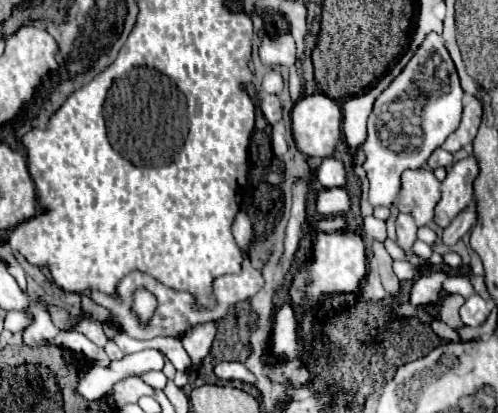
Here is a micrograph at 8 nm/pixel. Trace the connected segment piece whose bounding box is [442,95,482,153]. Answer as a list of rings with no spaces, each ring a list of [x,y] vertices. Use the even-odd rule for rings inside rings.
[[[466,95],[464,97],[462,121],[460,121],[458,129],[448,135],[448,139],[444,141],[442,149],[450,151],[450,153],[456,153],[458,149],[468,147],[472,143],[472,139],[476,137],[476,133],[478,133],[480,121],[482,121],[482,105],[480,105],[480,101],[476,97]]]

